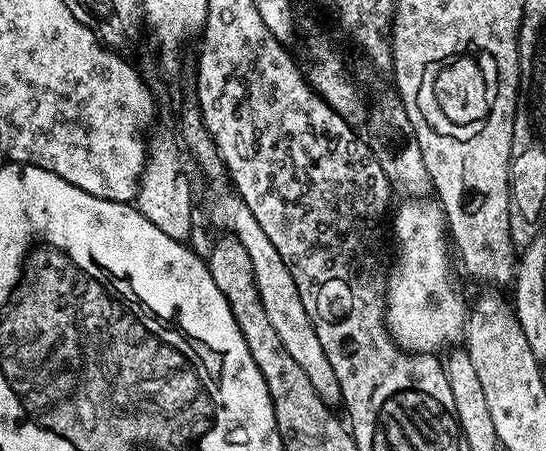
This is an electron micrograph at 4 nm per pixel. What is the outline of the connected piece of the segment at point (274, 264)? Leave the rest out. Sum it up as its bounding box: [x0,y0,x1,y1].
[210,194,342,406]

